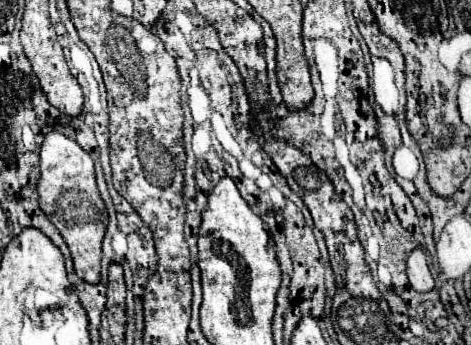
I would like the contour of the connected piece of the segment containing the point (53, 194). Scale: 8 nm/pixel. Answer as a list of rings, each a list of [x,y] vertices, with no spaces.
[[[52,130],[44,136],[40,148],[40,180],[38,180],[40,210],[58,228],[64,242],[70,248],[74,270],[78,278],[88,284],[100,280],[100,258],[102,238],[108,222],[108,212],[100,198],[94,178],[92,158],[72,138]]]

